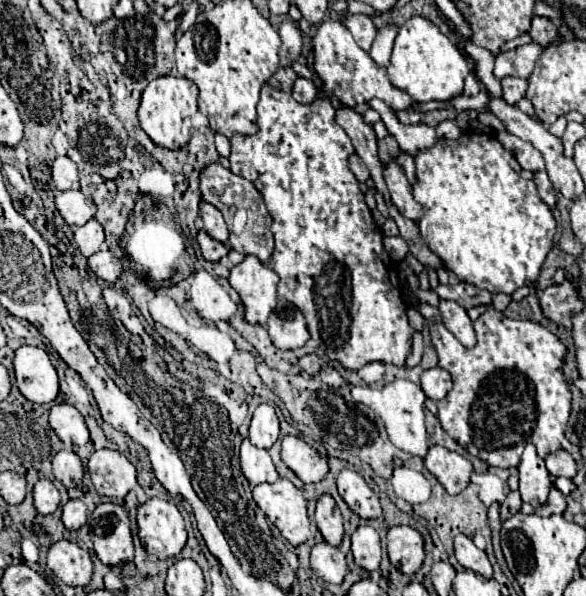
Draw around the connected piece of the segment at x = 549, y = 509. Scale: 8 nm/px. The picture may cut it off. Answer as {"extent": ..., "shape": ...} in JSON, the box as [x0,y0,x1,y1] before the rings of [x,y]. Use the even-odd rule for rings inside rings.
{"extent":[534,486,566,516],"shape":[[[552,486],[548,500],[546,500],[542,506],[538,506],[538,508],[534,510],[534,514],[536,514],[536,516],[562,514],[562,512],[564,512],[564,506],[566,506],[566,496],[564,496],[558,488],[554,488],[554,486]]]}

